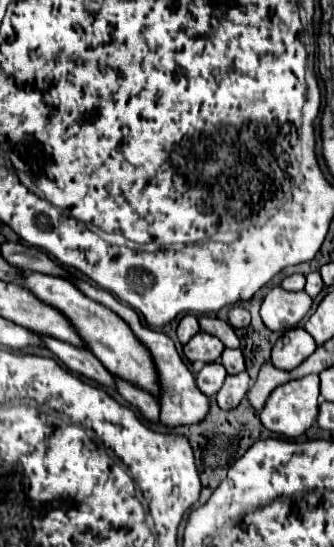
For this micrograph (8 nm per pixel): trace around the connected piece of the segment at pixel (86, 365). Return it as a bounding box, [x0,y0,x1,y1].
[38,334,114,388]

